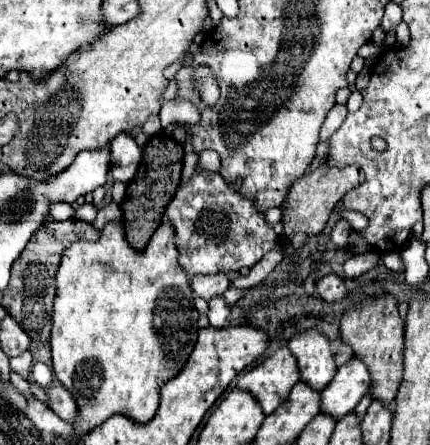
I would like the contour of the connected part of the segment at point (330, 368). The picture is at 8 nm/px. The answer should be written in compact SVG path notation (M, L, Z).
M306 329L294 335L288 341L288 347L298 359L300 379L310 387L322 391L336 373L334 353L330 351L330 339L318 329Z

